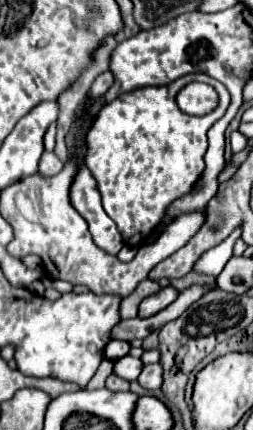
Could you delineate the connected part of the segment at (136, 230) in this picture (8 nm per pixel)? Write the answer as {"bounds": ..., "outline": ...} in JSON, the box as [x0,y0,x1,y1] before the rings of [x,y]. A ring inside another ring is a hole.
{"bounds":[86,74,230,248],"outline":[[[188,74],[168,86],[160,86],[160,88],[148,86],[148,88],[138,88],[138,90],[120,94],[116,100],[108,102],[102,108],[102,112],[98,114],[98,118],[94,120],[94,124],[88,132],[88,156],[86,156],[88,162],[86,162],[86,166],[98,182],[104,210],[116,222],[118,232],[122,234],[122,240],[126,246],[136,246],[136,248],[142,246],[146,242],[146,238],[152,236],[156,226],[162,222],[166,208],[174,200],[182,198],[184,194],[188,194],[192,190],[192,186],[196,184],[196,180],[204,172],[204,154],[208,148],[206,132],[210,130],[210,126],[216,120],[220,120],[224,116],[228,104],[230,104],[230,94],[220,82],[216,82],[214,78],[210,78],[206,74]],[[190,82],[214,84],[214,90],[220,96],[216,110],[212,110],[206,116],[188,116],[188,114],[180,112],[180,108],[176,104],[176,94],[178,94],[178,90],[182,90]]]}

